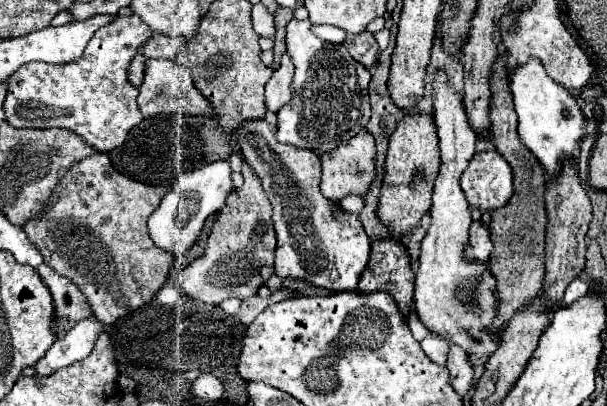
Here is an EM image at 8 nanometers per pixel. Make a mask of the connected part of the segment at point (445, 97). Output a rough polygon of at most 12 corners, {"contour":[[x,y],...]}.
{"contour":[[434,72],[442,166],[414,312],[472,364],[500,346],[496,280],[464,258],[478,136]]}

